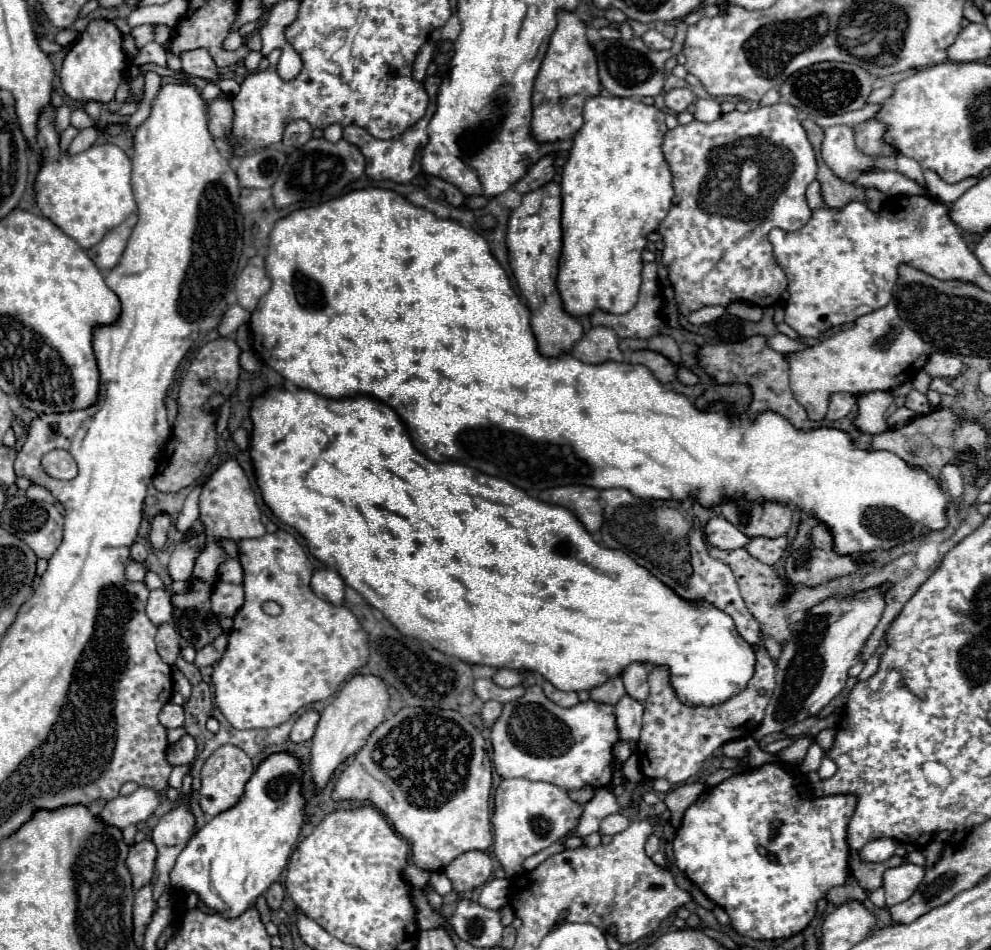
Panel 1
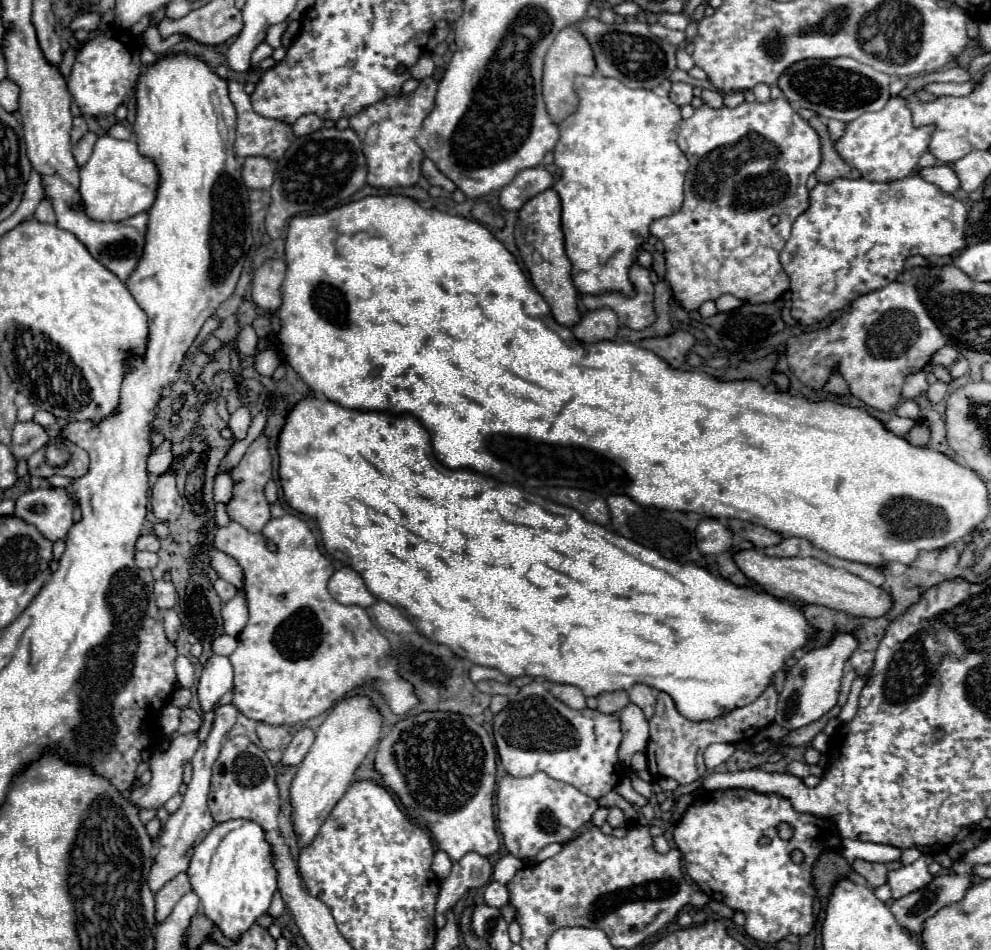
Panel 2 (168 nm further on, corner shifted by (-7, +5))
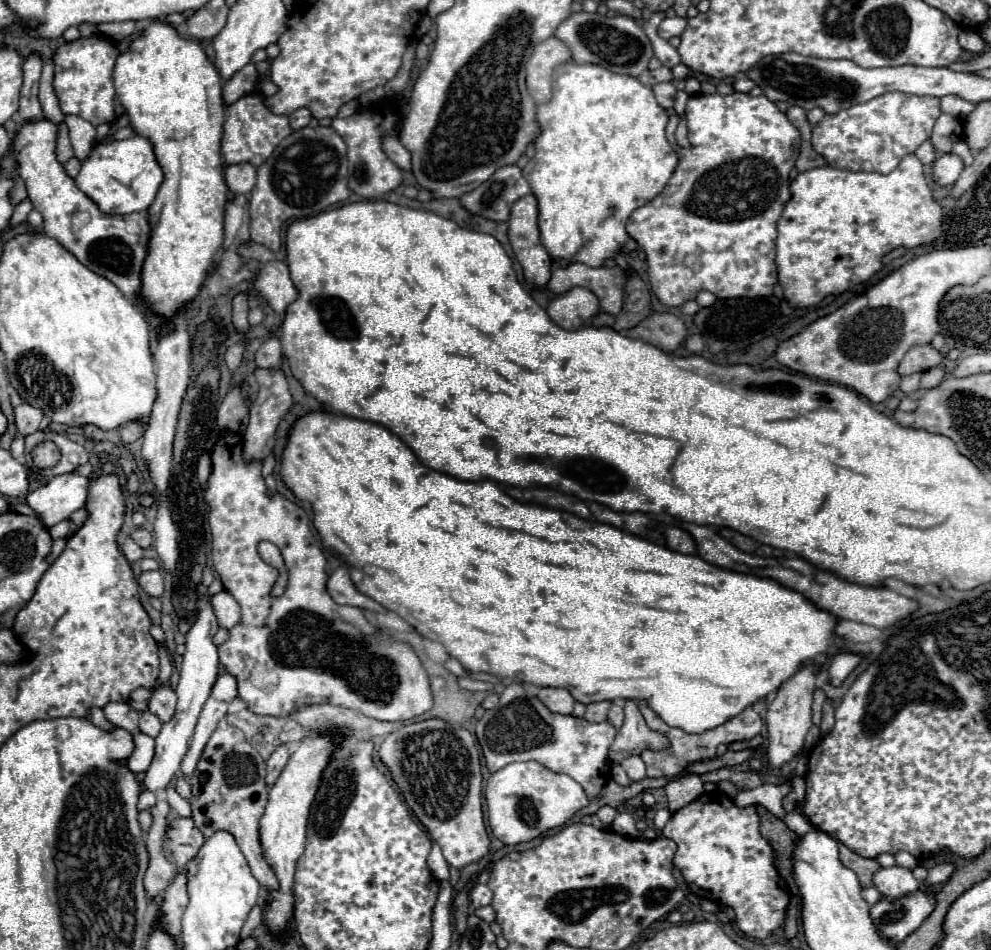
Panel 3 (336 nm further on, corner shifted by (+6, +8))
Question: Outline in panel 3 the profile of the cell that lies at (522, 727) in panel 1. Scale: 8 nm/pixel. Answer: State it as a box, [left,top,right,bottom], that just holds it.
[475,682,617,798]

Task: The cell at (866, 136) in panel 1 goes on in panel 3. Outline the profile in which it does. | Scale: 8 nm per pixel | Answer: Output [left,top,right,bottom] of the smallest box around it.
[811,92,939,174]

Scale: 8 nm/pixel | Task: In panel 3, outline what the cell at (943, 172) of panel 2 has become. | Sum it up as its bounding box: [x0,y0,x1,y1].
[933,152,963,186]

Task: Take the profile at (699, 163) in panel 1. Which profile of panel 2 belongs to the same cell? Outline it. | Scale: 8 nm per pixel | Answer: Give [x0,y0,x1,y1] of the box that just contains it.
[650,97,820,311]

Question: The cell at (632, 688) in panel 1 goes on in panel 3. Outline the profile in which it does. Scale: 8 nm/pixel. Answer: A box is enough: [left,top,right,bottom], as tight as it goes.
[607,700,667,764]

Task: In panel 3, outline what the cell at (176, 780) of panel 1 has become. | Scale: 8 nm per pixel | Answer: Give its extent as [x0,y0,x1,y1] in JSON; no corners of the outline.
[167,786,191,818]

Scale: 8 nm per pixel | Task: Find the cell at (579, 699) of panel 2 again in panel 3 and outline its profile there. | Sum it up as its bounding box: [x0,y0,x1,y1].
[537,688,573,714]

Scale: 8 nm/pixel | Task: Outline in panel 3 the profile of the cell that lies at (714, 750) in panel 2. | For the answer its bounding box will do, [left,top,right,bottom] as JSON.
[665,774,703,814]

